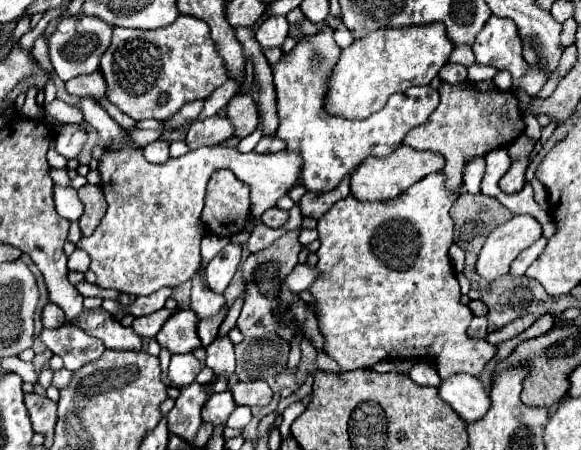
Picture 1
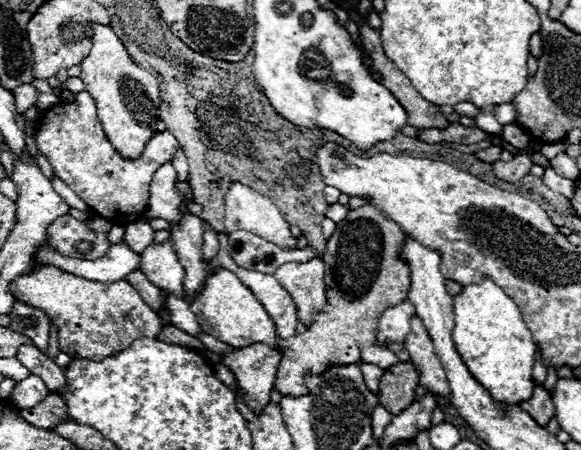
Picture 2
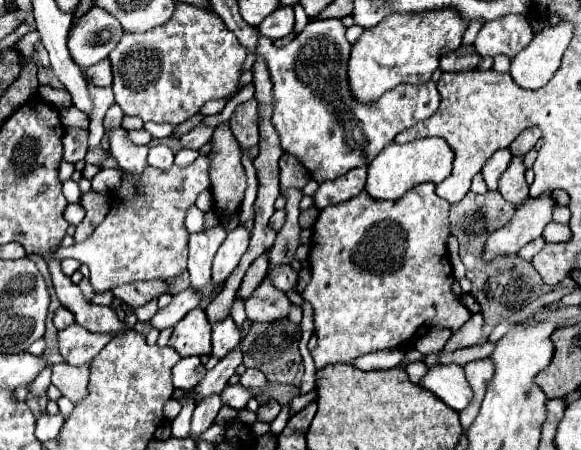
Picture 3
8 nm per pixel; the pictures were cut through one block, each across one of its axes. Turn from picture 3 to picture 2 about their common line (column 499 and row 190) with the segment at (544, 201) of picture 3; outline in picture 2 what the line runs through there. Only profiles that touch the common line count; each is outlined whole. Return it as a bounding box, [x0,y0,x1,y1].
[226,182,296,250]

